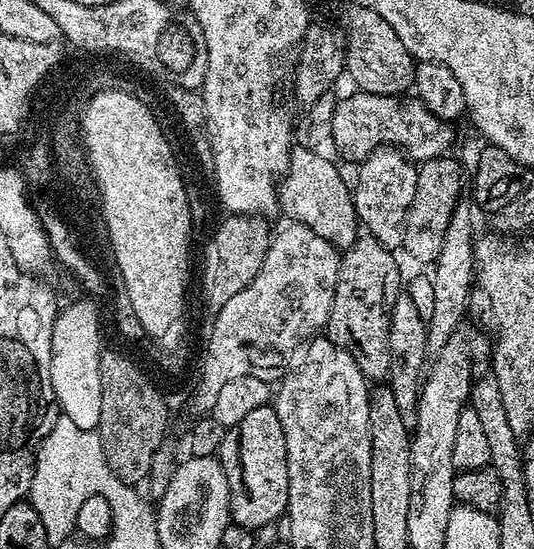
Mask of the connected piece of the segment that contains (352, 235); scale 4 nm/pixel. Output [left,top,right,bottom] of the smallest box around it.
[278,146,360,249]

